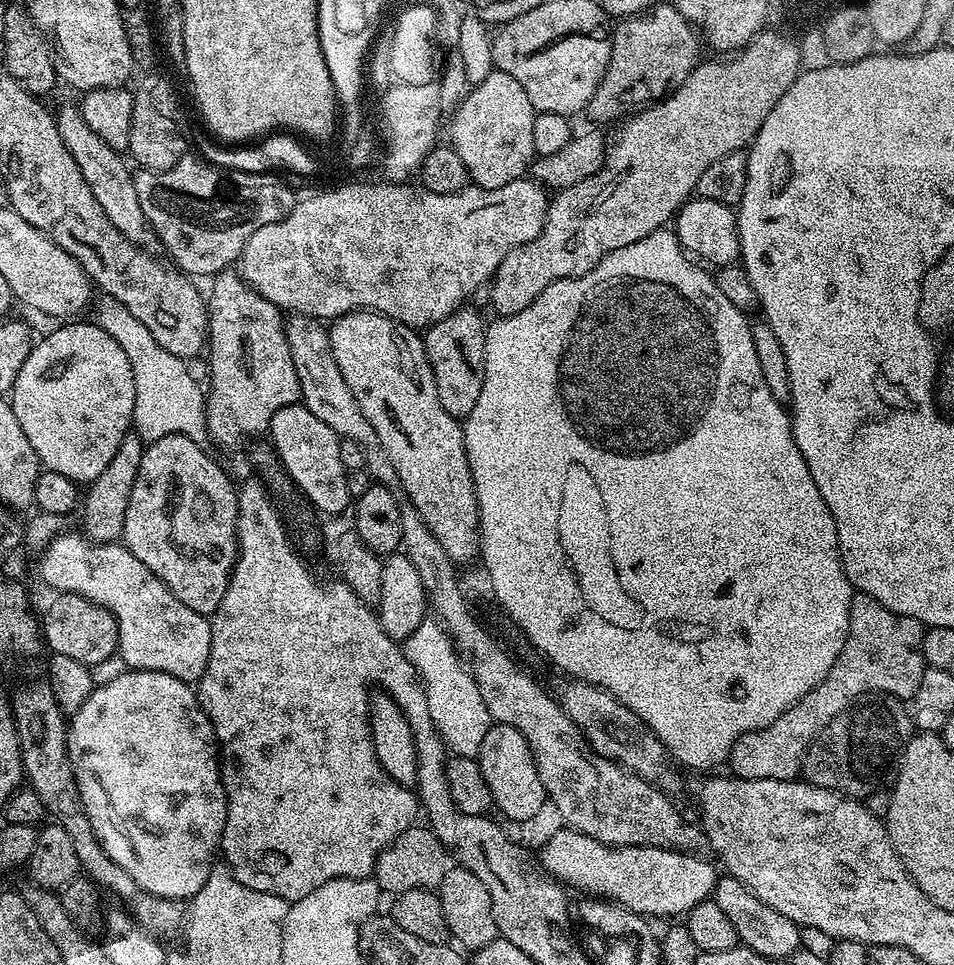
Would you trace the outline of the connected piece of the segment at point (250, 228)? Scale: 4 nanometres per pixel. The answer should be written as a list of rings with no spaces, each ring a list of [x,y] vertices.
[[[186,154],[170,170],[137,171],[134,190],[138,190],[142,214],[146,214],[157,241],[172,255],[171,263],[189,277],[212,278],[239,261],[254,230],[290,214],[298,196],[284,180],[276,174],[246,179],[236,171],[208,163],[199,154]]]

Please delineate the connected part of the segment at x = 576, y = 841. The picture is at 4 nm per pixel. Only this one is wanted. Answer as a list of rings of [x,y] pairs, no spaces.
[[[567,826],[545,839],[538,856],[539,867],[569,889],[585,888],[584,892],[589,897],[615,901],[645,918],[683,917],[715,893],[718,879],[717,865],[703,860],[703,855],[678,852],[674,848],[615,848],[612,844],[604,844],[586,834],[574,832]]]

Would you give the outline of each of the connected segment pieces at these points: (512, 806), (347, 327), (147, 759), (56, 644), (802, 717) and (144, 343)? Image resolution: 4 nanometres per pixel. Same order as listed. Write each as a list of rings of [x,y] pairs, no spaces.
[[[493,723],[486,730],[486,738],[482,738],[478,759],[482,778],[486,778],[486,786],[490,786],[495,811],[500,811],[504,820],[529,820],[538,814],[538,810],[542,810],[546,803],[542,778],[538,776],[526,738],[518,734],[514,726]]]
[[[357,310],[331,321],[328,337],[334,362],[338,362],[342,378],[346,378],[350,394],[354,394],[354,402],[358,402],[370,426],[374,426],[380,448],[386,454],[390,466],[394,466],[399,487],[404,487],[405,494],[412,499],[409,500],[410,506],[420,515],[422,522],[426,522],[434,538],[442,542],[442,550],[446,550],[453,564],[463,566],[472,559],[475,561],[480,554],[480,515],[474,478],[466,458],[464,429],[461,421],[446,414],[442,402],[438,402],[438,390],[430,362],[424,353],[421,333],[406,324],[399,324],[381,312]]]
[[[127,670],[106,685],[97,683],[80,709],[71,713],[68,726],[68,757],[100,847],[120,861],[140,891],[177,902],[191,901],[206,886],[212,863],[218,860],[228,809],[216,735],[197,693],[188,688],[170,674]]]
[[[62,592],[55,599],[48,613],[42,616],[42,640],[47,647],[48,644],[52,647],[53,653],[66,654],[66,658],[74,658],[74,662],[93,666],[118,652],[118,622],[109,608],[76,592]]]
[[[856,592],[850,602],[850,622],[848,623],[848,637],[842,646],[842,654],[830,666],[830,674],[822,678],[822,682],[814,690],[810,690],[797,703],[788,707],[774,722],[765,728],[742,734],[732,747],[730,753],[731,771],[741,780],[794,780],[801,775],[804,767],[804,756],[809,746],[816,740],[816,735],[822,731],[834,718],[838,718],[847,708],[851,708],[861,698],[869,694],[883,694],[897,696],[908,702],[918,690],[918,682],[922,682],[922,674],[926,667],[924,663],[924,634],[925,625],[919,624],[914,618],[906,614],[894,614],[894,610],[886,610],[878,598],[870,598],[870,594]]]
[[[104,298],[101,301],[96,308],[95,323],[99,324],[102,330],[106,330],[106,334],[110,334],[114,338],[114,342],[118,342],[118,346],[122,346],[122,350],[126,350],[126,358],[130,358],[130,370],[134,370],[136,405],[132,422],[135,435],[145,442],[151,442],[158,438],[166,438],[170,434],[182,434],[203,445],[209,439],[206,392],[205,389],[200,389],[199,382],[192,377],[192,372],[188,369],[191,367],[174,354],[170,354],[170,350],[162,350],[162,346],[158,346],[158,342],[154,342],[154,334],[150,334],[150,330],[146,330],[146,326],[142,326],[142,322],[138,322],[138,318],[134,318],[134,314],[130,314],[130,310],[126,310],[124,304],[111,298]]]

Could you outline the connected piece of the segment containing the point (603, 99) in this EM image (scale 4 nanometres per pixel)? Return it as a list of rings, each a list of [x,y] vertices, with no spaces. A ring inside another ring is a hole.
[[[657,2],[647,12],[639,16],[630,16],[619,21],[612,32],[612,53],[606,66],[606,74],[602,74],[602,82],[598,82],[598,90],[594,90],[594,98],[590,98],[586,112],[600,124],[608,124],[611,120],[623,121],[629,116],[637,116],[645,112],[653,104],[660,103],[673,88],[678,87],[693,70],[695,70],[702,48],[702,36],[693,25],[685,20],[677,10],[675,3]]]

